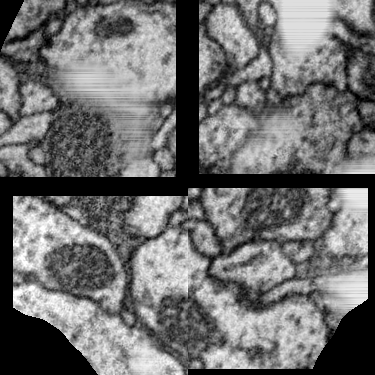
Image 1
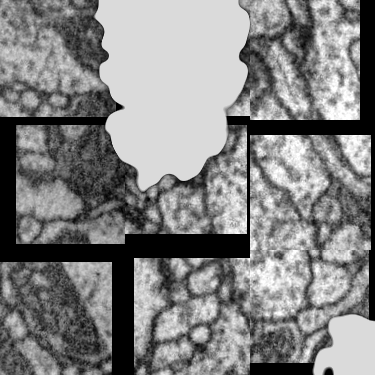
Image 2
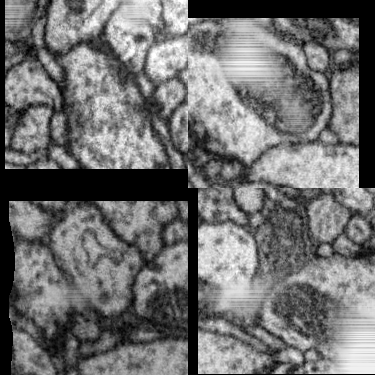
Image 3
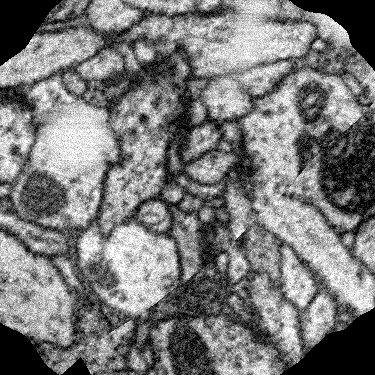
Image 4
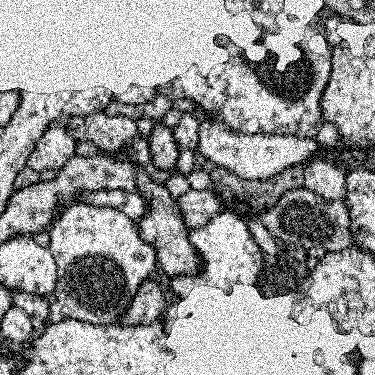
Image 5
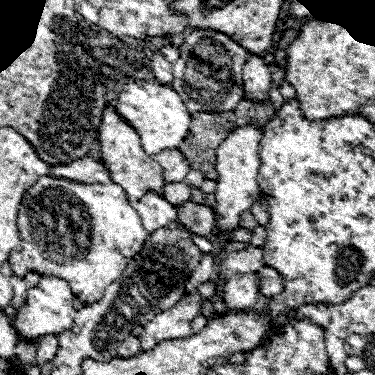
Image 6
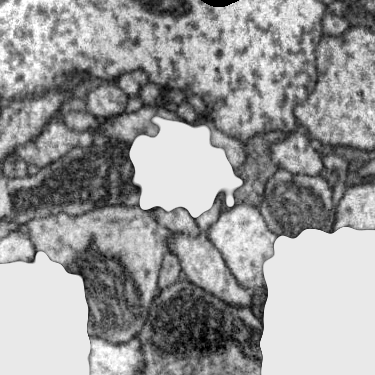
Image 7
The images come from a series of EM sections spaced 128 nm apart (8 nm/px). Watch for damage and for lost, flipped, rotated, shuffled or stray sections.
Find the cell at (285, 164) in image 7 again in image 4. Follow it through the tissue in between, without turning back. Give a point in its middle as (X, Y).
(298, 281)

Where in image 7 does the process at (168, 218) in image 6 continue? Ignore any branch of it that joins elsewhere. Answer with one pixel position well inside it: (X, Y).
(174, 216)

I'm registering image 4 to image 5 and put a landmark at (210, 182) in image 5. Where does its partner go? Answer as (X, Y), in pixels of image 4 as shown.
(196, 211)

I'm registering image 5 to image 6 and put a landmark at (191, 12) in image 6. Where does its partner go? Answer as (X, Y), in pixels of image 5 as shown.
(348, 258)

